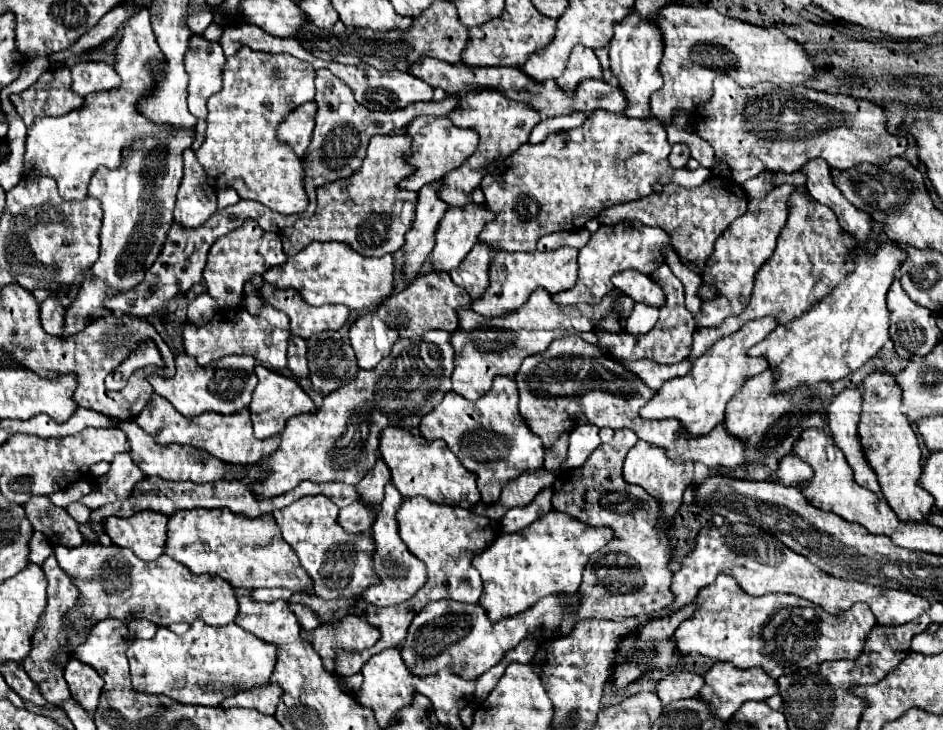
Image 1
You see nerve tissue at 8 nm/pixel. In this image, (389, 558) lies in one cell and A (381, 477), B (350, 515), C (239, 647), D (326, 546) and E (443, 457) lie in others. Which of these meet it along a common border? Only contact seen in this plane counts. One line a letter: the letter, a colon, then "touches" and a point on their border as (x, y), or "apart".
A: touches (383, 494)
B: touches (374, 520)
C: apart
D: touches (373, 566)
E: touches (398, 490)

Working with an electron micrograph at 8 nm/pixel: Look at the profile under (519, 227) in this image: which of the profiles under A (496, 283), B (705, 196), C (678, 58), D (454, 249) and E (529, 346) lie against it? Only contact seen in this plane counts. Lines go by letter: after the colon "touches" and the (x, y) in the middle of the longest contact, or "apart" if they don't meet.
A: touches (516, 251)
B: touches (624, 202)
C: touches (659, 120)
D: touches (489, 221)
E: apart

